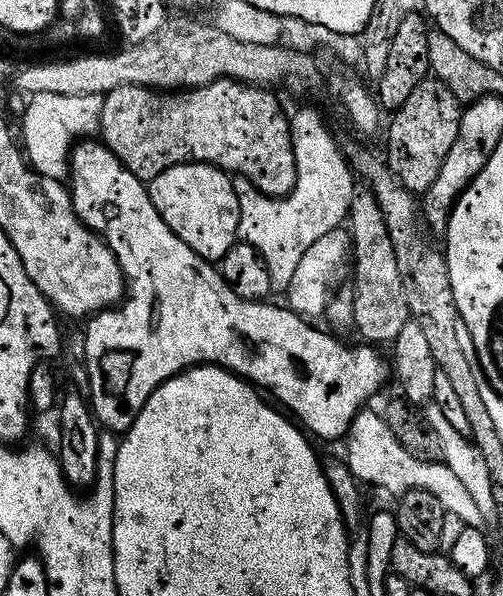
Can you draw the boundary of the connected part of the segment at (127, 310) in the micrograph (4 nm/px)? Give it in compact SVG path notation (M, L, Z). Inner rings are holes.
M86 138L81 142L75 143L70 153L68 168L70 171L68 176L68 187L76 214L97 236L102 237L102 241L110 247L112 254L116 254L116 258L120 262L120 270L128 281L124 299L121 303L115 307L106 309L104 312L99 312L89 317L84 324L87 336L87 352L84 359L84 366L86 366L86 376L90 379L88 403L93 411L95 421L97 421L105 431L115 434L126 433L132 426L136 414L140 414L144 402L148 402L148 398L163 384L163 382L168 378L178 375L180 372L185 372L188 368L196 368L203 364L212 364L220 368L228 369L229 372L242 377L243 380L257 386L259 389L267 388L267 390L279 400L277 403L281 405L283 409L291 408L291 410L295 412L293 415L296 417L297 423L301 425L311 437L319 436L322 440L339 439L338 441L341 441L343 437L349 433L350 424L353 422L354 417L358 415L363 405L365 405L362 403L381 386L382 379L388 376L387 361L385 364L385 362L378 357L377 350L379 349L377 347L362 346L364 348L348 348L346 345L341 344L336 337L329 336L329 334L334 335L329 331L326 331L326 333L321 332L318 328L313 328L313 326L310 325L313 323L311 323L309 319L299 316L290 307L283 306L281 303L278 305L261 300L245 300L237 296L228 286L228 282L224 282L224 278L218 273L217 267L200 254L196 254L196 250L192 250L192 246L188 246L188 242L181 240L181 238L166 225L164 218L160 218L156 206L152 206L149 187L147 187L143 181L138 180L136 174L132 174L125 168L125 166L106 149L105 144L99 142L97 139Z

